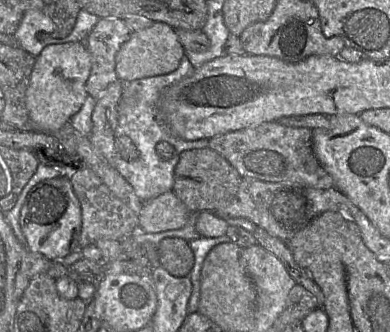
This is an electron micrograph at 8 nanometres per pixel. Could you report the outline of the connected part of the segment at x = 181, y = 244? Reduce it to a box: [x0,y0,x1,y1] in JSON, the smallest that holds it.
[156,238,194,277]

